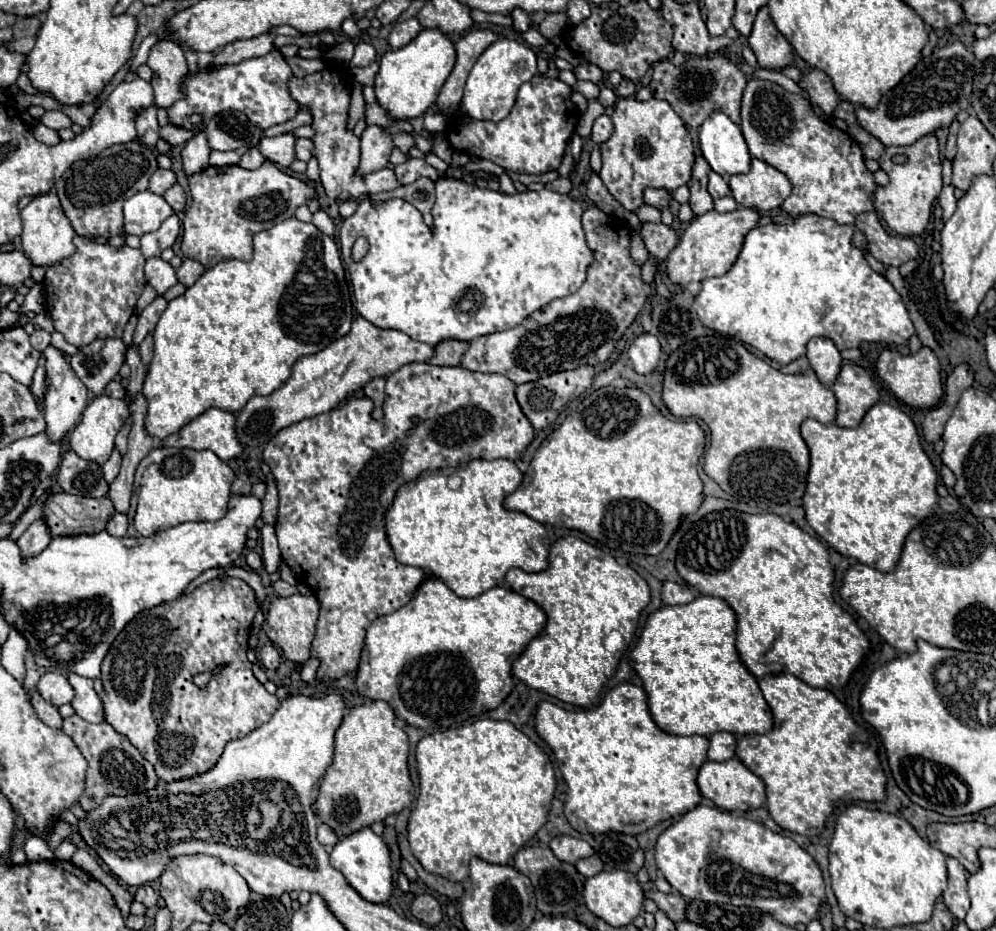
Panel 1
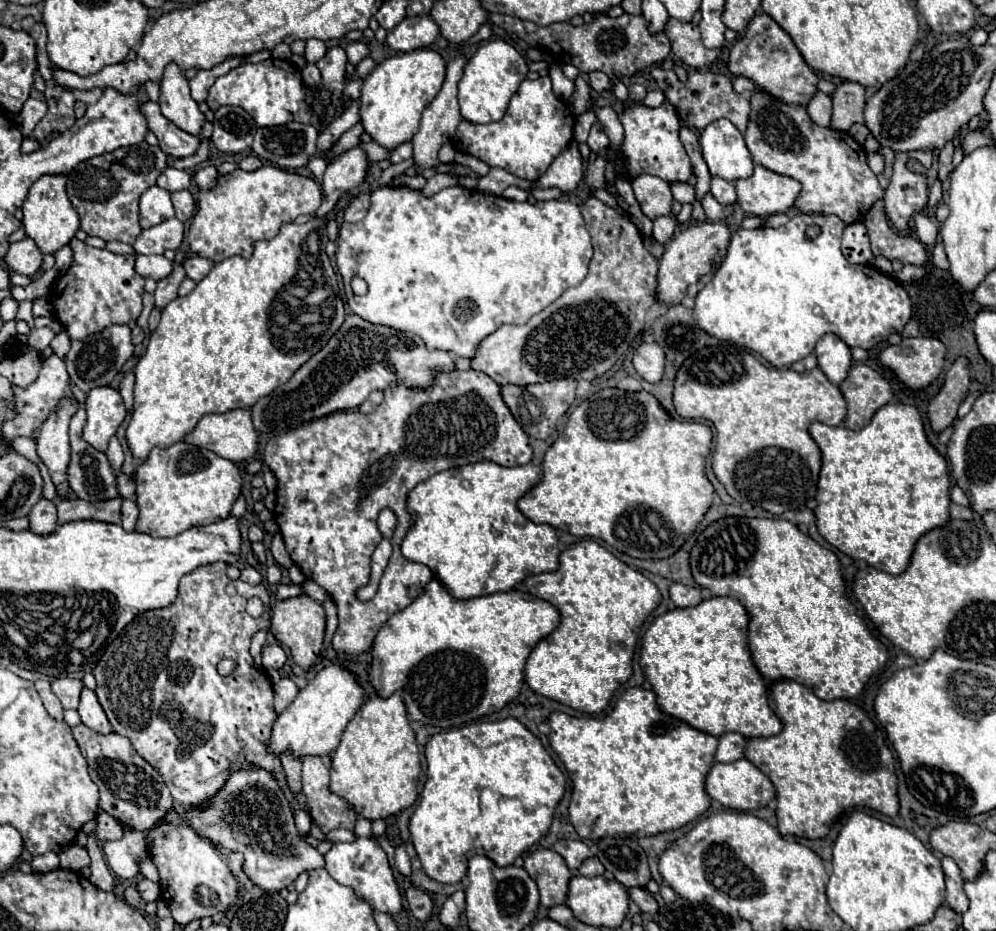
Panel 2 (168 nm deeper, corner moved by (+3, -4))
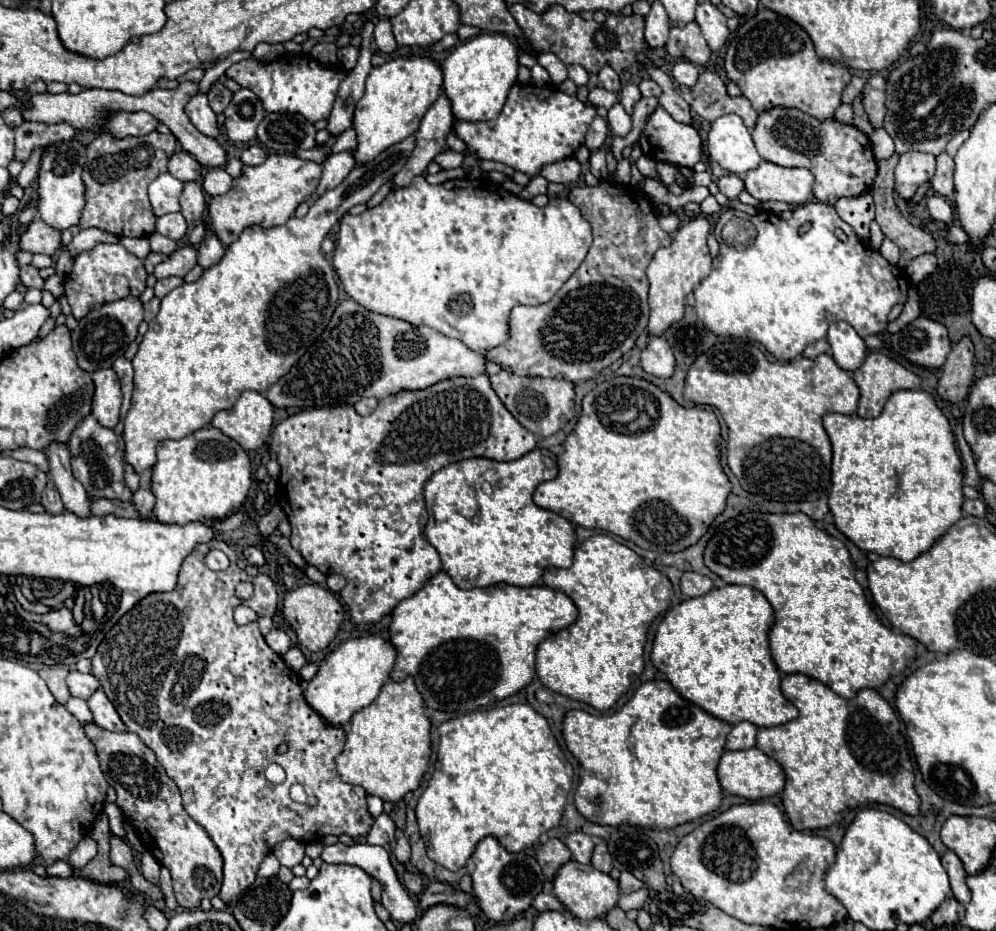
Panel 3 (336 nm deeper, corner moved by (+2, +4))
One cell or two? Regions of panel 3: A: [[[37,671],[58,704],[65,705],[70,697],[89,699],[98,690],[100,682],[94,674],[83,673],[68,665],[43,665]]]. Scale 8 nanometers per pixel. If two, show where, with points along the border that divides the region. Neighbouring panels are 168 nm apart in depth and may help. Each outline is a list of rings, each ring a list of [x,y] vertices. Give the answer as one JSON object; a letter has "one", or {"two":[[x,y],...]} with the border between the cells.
{"A":{"two":[[70,668],[66,674],[65,683],[71,696]]}}

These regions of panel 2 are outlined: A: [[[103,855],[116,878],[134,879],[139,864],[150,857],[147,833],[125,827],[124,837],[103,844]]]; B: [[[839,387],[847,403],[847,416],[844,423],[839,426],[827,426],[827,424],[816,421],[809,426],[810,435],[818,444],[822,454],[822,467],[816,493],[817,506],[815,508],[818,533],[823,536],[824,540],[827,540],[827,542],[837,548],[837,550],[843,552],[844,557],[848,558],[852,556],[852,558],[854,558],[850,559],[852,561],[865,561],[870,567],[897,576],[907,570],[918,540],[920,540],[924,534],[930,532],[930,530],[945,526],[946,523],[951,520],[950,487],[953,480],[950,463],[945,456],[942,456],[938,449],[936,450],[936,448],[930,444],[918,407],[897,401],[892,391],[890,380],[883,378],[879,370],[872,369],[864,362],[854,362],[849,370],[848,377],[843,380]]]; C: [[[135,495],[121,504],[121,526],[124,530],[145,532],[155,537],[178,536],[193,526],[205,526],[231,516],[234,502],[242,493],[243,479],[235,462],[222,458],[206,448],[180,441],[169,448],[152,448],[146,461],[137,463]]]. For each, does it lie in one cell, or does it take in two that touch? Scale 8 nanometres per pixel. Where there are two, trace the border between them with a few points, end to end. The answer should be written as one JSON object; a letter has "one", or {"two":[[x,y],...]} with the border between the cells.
{"A":"one","B":{"two":[[895,400],[882,405],[873,414],[869,422],[859,429],[851,429],[842,424]]},"C":{"two":[[134,495],[138,509],[135,529]]}}

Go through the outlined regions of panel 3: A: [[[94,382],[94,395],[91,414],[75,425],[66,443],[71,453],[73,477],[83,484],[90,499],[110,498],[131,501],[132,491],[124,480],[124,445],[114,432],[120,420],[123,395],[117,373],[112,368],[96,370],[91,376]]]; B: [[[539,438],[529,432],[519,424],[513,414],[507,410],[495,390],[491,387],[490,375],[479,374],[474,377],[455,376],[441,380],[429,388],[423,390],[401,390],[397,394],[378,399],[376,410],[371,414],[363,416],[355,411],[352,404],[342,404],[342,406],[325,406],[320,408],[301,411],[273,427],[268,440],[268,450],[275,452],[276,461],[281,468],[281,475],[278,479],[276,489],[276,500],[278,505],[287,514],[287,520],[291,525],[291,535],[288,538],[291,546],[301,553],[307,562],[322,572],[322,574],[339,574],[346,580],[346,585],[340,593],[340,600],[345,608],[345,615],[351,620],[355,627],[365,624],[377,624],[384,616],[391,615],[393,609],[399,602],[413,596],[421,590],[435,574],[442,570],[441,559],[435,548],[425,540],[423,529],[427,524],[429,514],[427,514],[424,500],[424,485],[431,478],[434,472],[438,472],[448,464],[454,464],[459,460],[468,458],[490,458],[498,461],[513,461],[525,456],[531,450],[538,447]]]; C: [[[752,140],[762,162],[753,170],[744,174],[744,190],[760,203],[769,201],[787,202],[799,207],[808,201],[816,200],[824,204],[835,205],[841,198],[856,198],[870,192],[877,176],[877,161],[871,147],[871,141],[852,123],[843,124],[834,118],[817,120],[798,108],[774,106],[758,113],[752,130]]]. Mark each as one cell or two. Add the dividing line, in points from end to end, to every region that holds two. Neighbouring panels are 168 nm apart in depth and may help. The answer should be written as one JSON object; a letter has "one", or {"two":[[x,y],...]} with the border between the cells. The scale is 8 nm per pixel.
{"A":{"two":[[91,413],[101,425],[113,429]]},"B":"one","C":{"two":[[762,160],[772,161],[784,166],[806,167],[814,178],[814,199]]}}

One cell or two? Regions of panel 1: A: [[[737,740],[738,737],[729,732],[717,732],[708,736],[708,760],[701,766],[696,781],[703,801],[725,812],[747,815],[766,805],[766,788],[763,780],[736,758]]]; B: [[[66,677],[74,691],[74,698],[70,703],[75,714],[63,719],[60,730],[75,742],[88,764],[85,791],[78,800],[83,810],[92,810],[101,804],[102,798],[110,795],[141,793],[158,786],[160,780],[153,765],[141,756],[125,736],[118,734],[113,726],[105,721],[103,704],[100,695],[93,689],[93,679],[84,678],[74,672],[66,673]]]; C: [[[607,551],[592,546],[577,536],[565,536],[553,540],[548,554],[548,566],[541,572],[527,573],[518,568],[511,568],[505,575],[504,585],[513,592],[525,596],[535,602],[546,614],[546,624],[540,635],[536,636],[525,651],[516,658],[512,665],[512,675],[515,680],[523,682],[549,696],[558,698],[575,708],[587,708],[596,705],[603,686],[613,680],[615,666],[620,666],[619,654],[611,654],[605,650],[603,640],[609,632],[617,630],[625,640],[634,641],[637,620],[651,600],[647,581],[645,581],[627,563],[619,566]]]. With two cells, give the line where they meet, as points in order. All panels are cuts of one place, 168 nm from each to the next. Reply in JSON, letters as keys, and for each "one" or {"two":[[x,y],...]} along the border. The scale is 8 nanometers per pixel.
{"A":{"two":[[735,757],[733,756],[722,761],[708,759]]},"B":{"two":[[75,714],[86,721],[104,721]]},"C":"one"}

